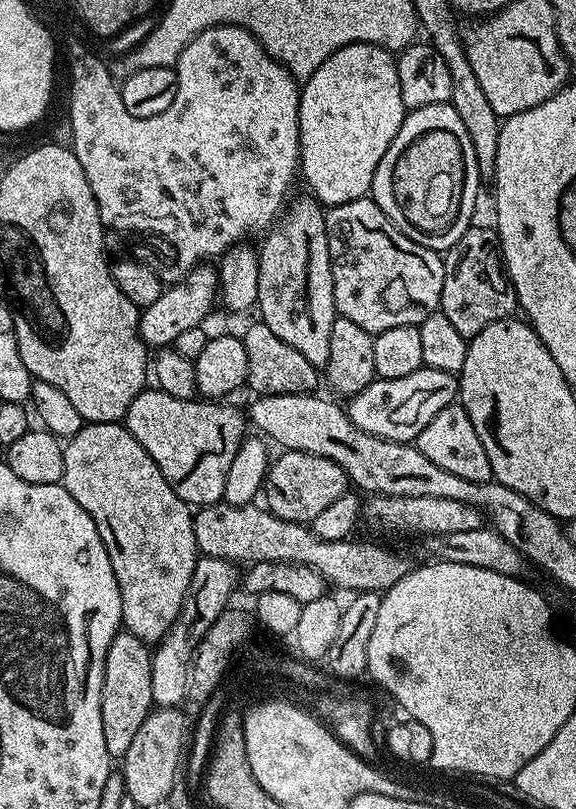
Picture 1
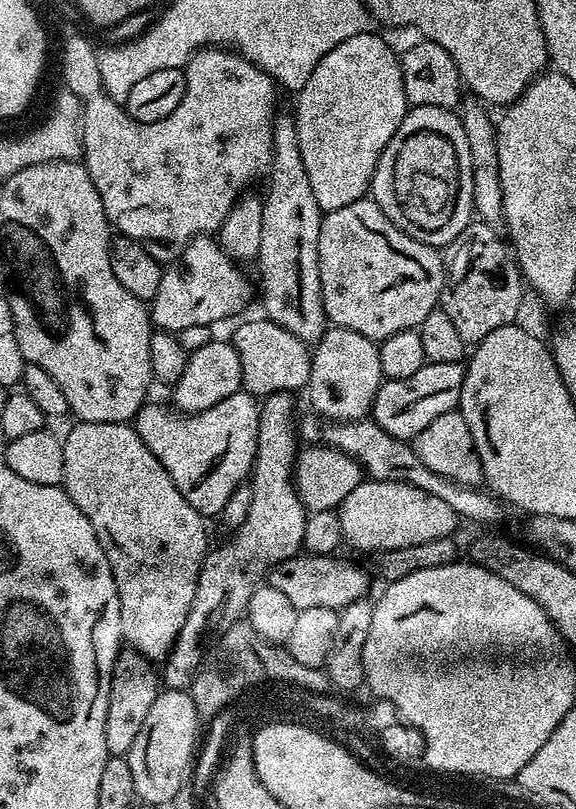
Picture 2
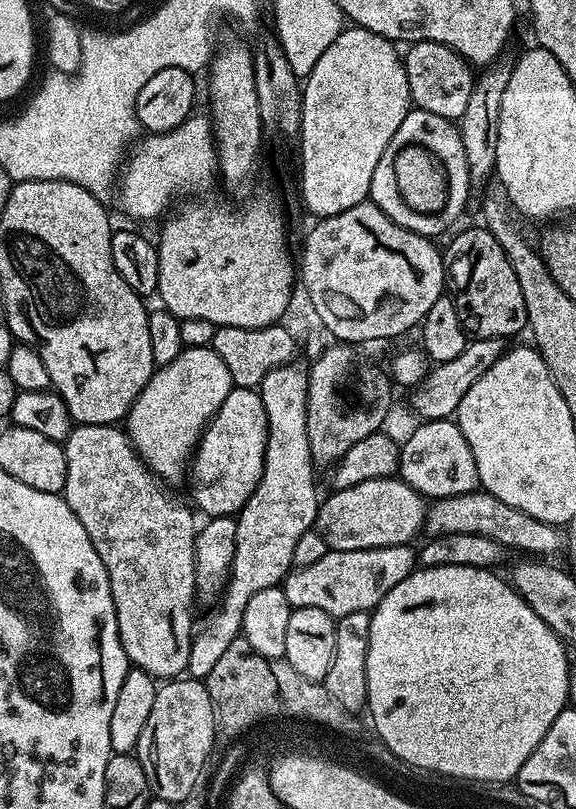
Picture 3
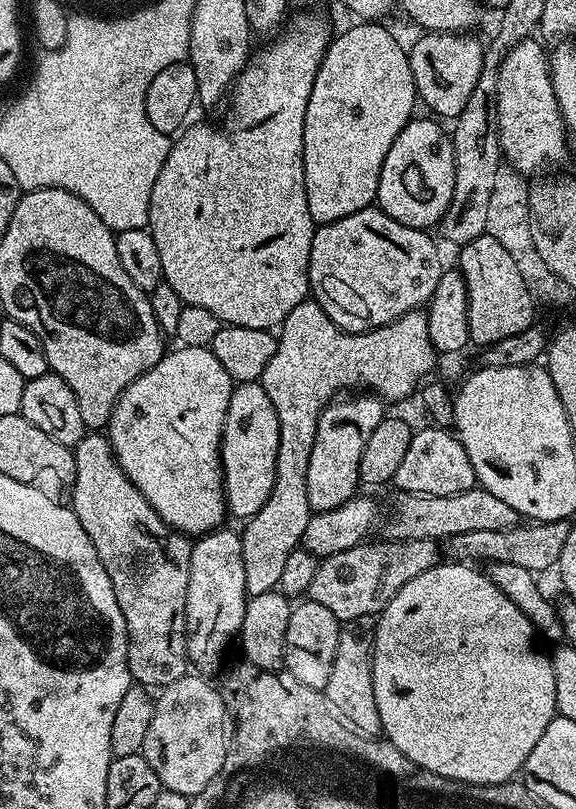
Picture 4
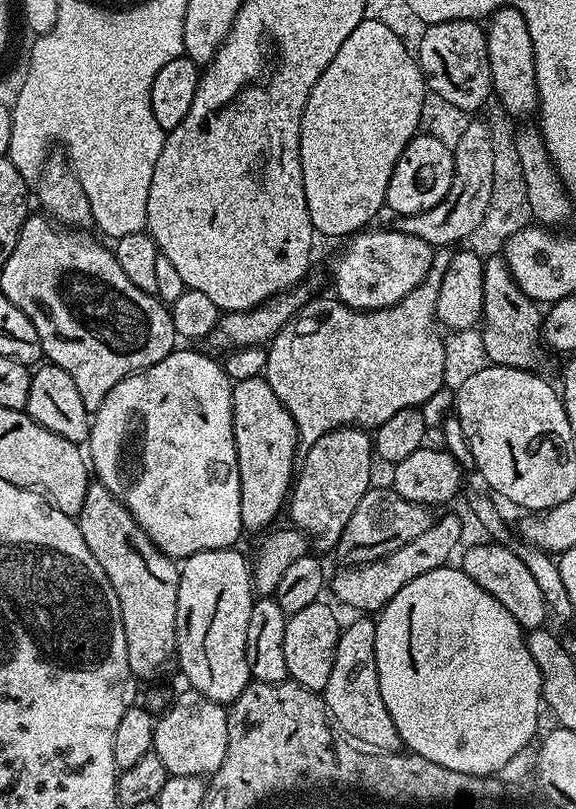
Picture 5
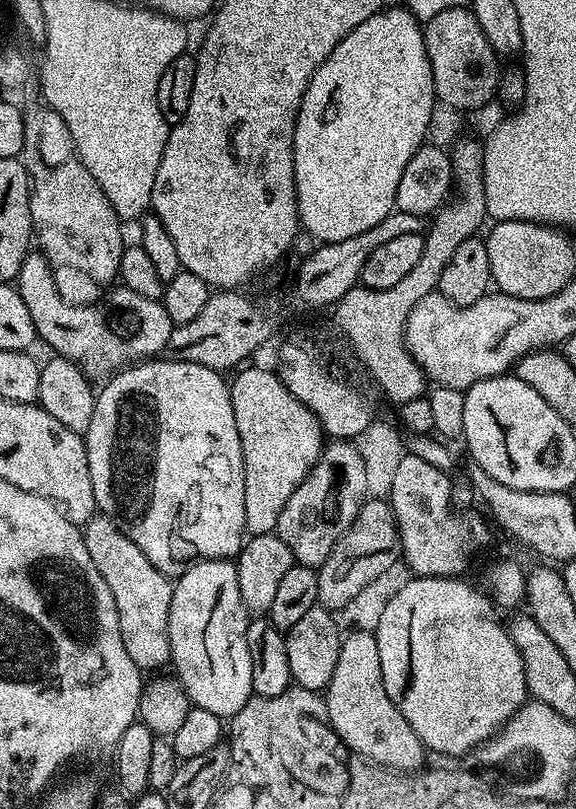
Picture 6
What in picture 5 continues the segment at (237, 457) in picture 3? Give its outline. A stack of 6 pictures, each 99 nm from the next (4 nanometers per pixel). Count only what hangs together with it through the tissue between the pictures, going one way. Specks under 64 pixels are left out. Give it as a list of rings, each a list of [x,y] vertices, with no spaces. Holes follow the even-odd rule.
[[[259,375],[233,383],[232,425],[242,490],[242,526],[249,533],[256,532],[266,527],[289,499],[298,458],[294,418],[278,402],[278,394],[270,390],[263,375]]]

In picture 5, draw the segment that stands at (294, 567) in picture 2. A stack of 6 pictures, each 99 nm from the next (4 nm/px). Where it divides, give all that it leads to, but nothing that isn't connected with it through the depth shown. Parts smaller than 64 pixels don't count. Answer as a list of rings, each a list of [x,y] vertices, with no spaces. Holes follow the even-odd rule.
[[[454,512],[442,517],[438,516],[431,527],[423,531],[414,542],[408,542],[398,550],[384,555],[374,562],[341,567],[333,580],[330,580],[332,588],[339,603],[350,605],[359,612],[383,609],[392,600],[394,594],[405,585],[408,585],[414,578],[429,573],[430,570],[445,567],[451,560],[450,556],[457,548],[462,534],[464,524],[461,518]]]

